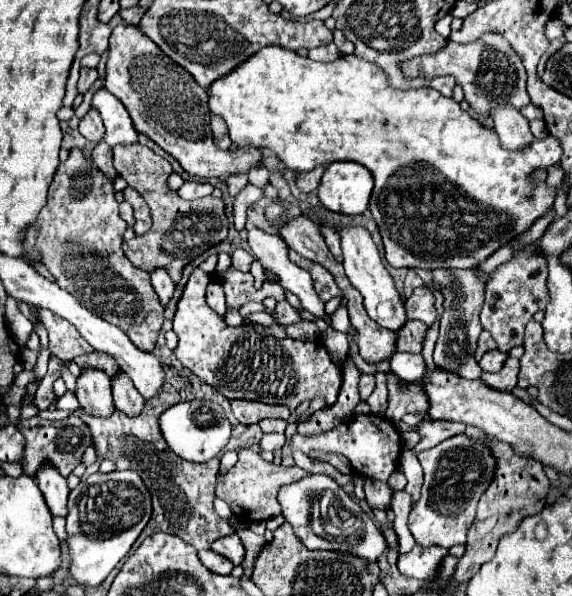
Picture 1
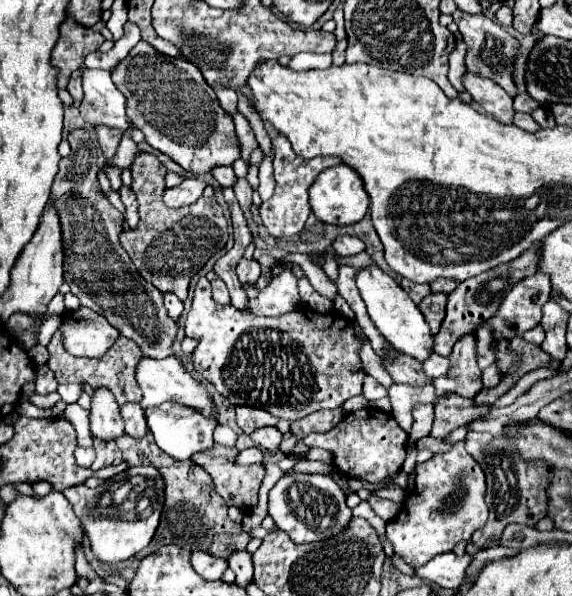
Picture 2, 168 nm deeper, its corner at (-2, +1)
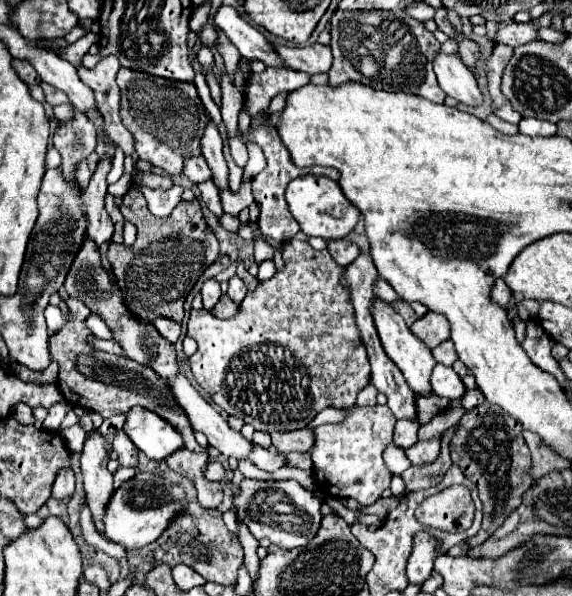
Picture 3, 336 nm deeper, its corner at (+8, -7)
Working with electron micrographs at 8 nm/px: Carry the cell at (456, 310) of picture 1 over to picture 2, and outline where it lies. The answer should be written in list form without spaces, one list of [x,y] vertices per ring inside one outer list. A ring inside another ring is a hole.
[[[468,333],[468,337],[462,337],[462,341],[456,341],[456,347],[452,347],[452,355],[448,355],[448,361],[448,373],[434,379],[436,397],[448,393],[474,397],[482,389],[482,377],[476,363],[476,335]]]

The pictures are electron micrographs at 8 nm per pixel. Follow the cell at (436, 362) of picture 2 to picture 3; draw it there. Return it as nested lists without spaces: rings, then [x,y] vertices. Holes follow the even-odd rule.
[[[446,365],[434,367],[430,383],[432,383],[432,389],[434,389],[436,395],[446,397],[450,401],[460,399],[466,393],[466,387],[464,387],[462,379],[458,377],[458,373],[452,367],[446,367]]]

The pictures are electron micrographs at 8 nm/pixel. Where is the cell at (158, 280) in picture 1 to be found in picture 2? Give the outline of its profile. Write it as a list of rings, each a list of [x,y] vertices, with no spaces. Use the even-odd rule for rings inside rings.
[[[164,293],[164,305],[166,305],[166,309],[168,309],[168,315],[170,315],[174,321],[180,317],[180,313],[182,313],[182,309],[184,309],[182,301],[180,301],[174,293]]]

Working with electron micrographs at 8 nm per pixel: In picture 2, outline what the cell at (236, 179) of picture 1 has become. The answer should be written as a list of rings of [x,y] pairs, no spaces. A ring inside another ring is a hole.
[[[214,167],[212,175],[222,187],[234,187],[236,183],[236,173],[232,167]]]

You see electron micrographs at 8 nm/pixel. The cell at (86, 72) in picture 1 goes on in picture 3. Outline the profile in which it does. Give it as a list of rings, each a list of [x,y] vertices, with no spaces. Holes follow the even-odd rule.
[[[40,83],[40,87],[44,89],[44,97],[46,97],[46,103],[50,103],[50,105],[68,103],[68,97],[66,97],[66,93],[62,93],[60,89],[54,89],[54,87],[46,85],[46,83]]]

